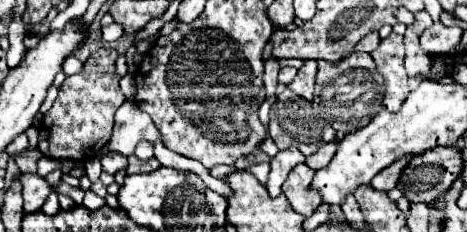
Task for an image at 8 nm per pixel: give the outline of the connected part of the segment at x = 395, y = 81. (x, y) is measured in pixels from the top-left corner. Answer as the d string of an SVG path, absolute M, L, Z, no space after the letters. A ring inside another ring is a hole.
M391 32L391 36L387 36L385 40L381 40L379 48L371 52L379 72L385 78L385 98L383 98L383 106L391 112L397 112L399 106L403 104L403 100L409 94L407 88L407 72L403 66L403 56L405 56L405 48L403 48L403 36Z

